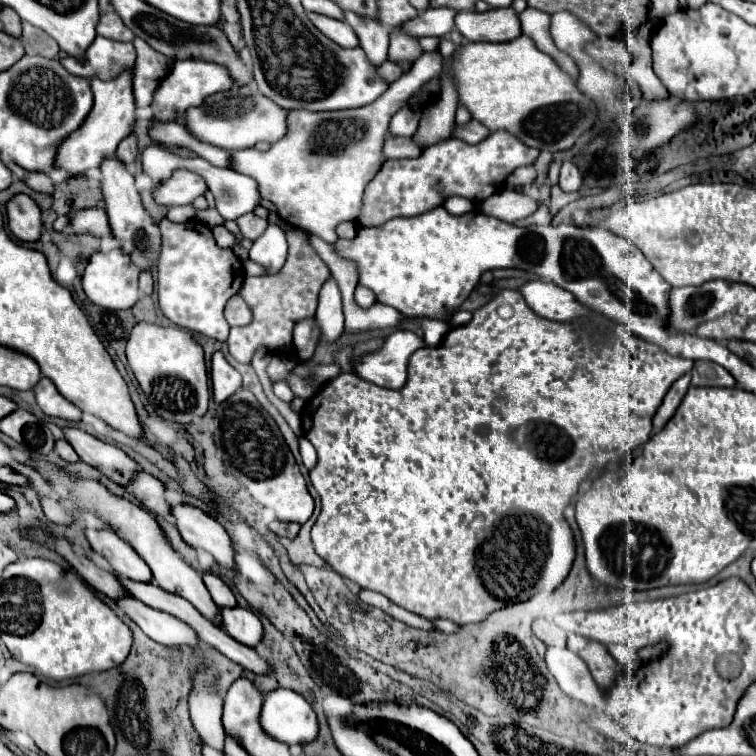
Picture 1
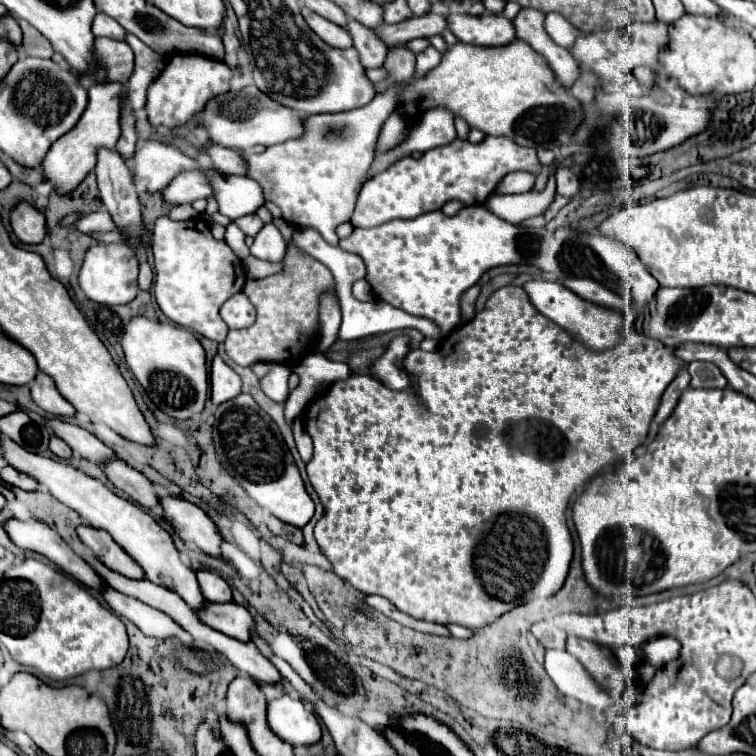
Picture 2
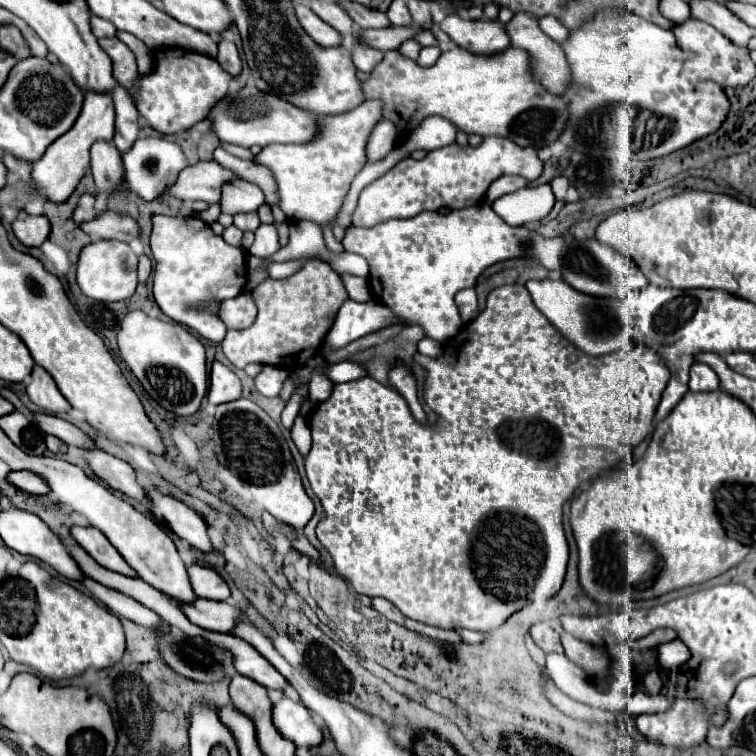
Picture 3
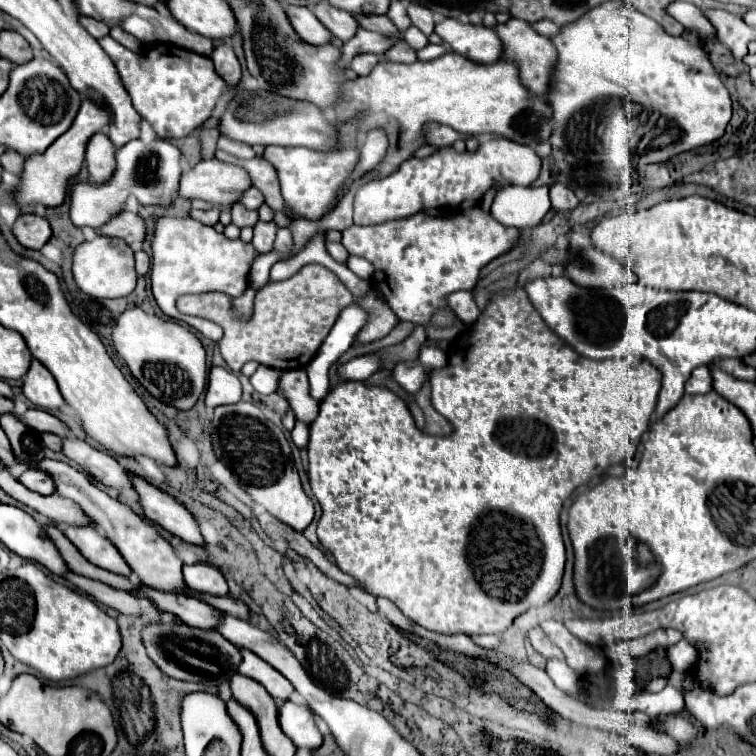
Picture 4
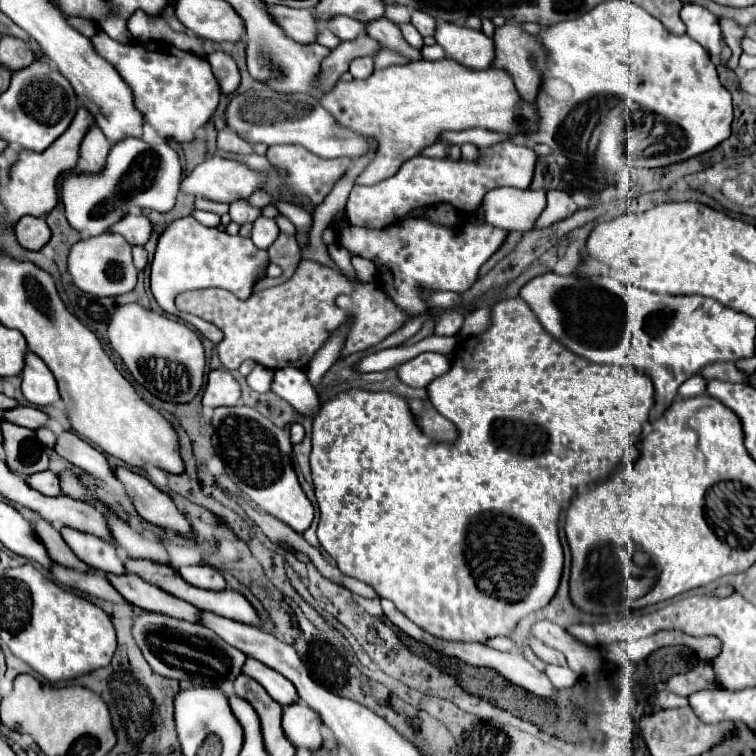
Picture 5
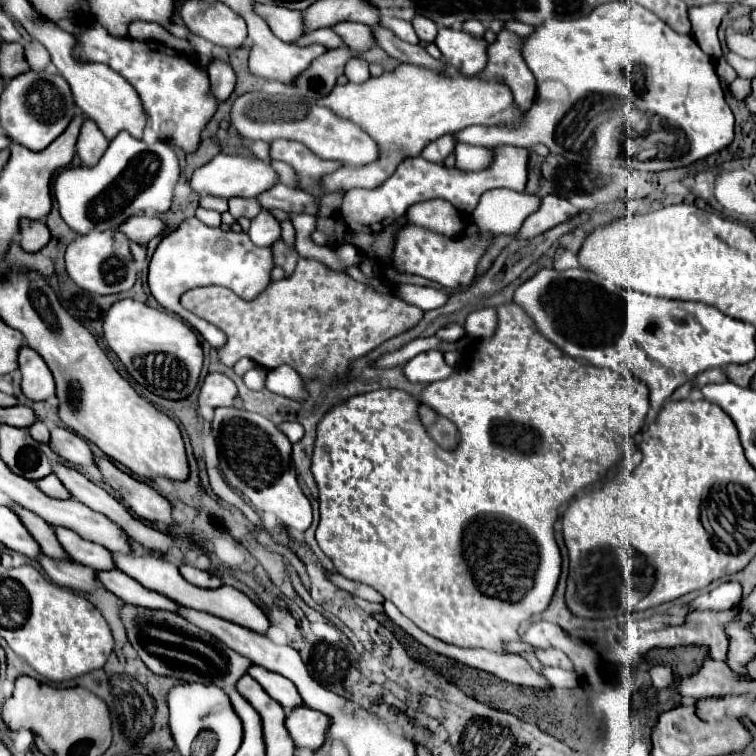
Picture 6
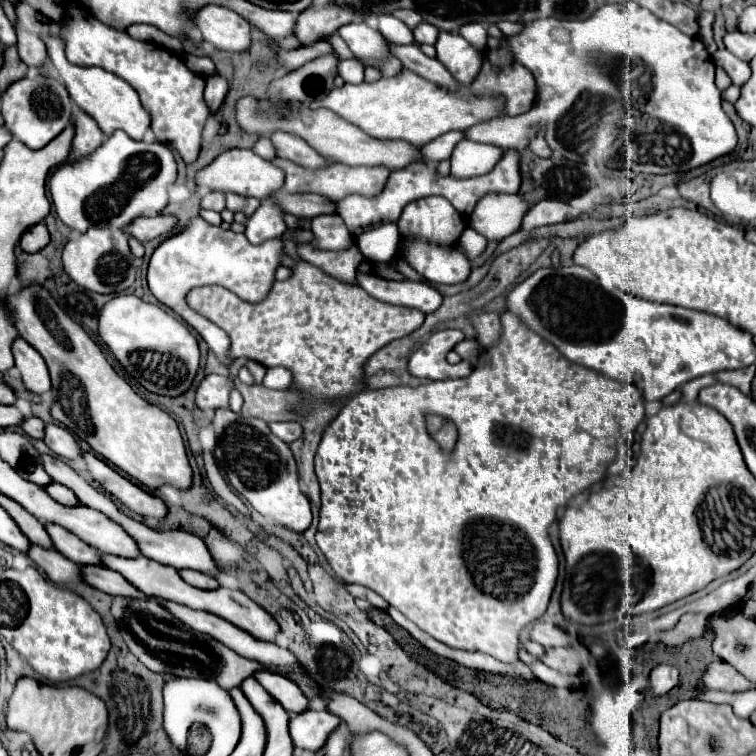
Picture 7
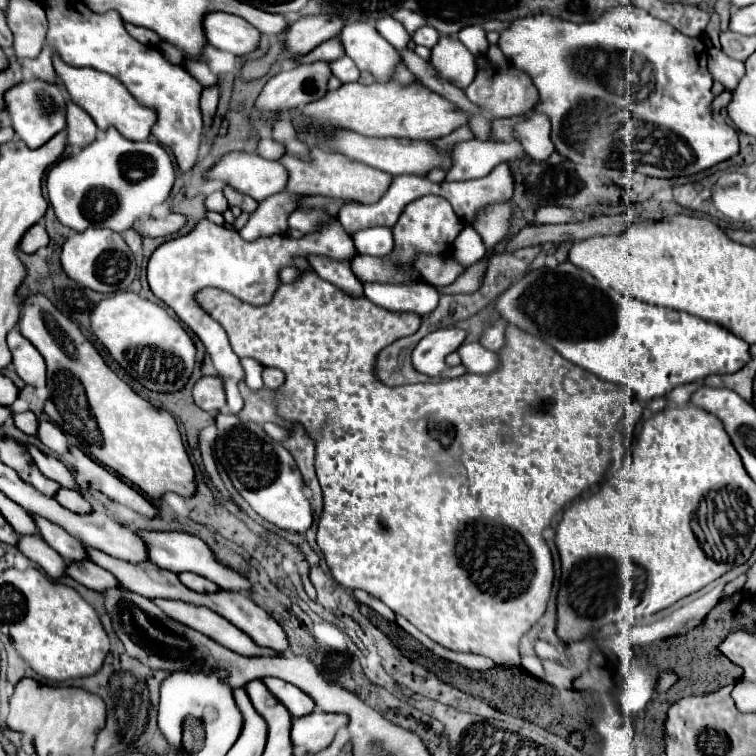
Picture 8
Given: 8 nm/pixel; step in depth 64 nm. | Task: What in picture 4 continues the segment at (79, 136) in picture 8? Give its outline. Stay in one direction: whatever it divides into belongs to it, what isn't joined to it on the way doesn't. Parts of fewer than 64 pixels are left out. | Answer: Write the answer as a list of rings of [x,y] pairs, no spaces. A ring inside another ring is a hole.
[[[94,134],[86,148],[86,166],[94,184],[106,182],[114,174],[116,146],[104,134]]]

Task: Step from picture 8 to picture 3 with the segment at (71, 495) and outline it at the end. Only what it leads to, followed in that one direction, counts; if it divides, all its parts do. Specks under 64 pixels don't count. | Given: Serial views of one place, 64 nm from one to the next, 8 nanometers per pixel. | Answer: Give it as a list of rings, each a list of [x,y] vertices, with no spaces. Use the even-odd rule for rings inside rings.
[[[8,472],[6,480],[12,486],[16,486],[16,488],[28,492],[28,494],[48,494],[50,492],[46,482],[40,476],[32,474],[32,472]]]

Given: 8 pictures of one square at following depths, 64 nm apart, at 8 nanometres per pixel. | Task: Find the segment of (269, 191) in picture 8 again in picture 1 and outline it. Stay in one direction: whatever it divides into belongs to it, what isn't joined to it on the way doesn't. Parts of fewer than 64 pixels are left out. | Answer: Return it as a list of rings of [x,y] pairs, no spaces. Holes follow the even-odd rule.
[[[180,168],[170,176],[170,180],[164,180],[162,184],[156,184],[152,190],[152,198],[156,204],[162,204],[166,208],[192,204],[194,198],[202,196],[206,192],[206,182],[202,176]]]

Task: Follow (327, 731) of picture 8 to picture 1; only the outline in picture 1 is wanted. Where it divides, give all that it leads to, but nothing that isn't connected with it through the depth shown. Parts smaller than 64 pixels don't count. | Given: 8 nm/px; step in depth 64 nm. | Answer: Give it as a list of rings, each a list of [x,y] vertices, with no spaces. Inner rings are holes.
[[[278,688],[264,696],[260,726],[268,736],[288,746],[312,742],[318,736],[318,722],[312,704],[288,688]]]

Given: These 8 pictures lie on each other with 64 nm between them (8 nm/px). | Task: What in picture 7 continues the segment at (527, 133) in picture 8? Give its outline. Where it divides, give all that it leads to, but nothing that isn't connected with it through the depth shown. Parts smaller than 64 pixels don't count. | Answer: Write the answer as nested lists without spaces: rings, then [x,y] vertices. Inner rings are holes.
[[[536,136],[532,142],[530,142],[530,146],[528,146],[536,156],[540,156],[540,158],[548,158],[550,154],[552,154],[552,150],[548,148],[548,144],[546,144],[546,140],[542,138],[542,136]]]

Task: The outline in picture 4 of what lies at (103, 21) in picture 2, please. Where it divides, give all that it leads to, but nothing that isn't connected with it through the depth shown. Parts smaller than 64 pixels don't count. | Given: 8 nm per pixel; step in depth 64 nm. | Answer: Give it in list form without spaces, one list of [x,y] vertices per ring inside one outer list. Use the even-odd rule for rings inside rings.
[[[82,16],[80,22],[82,22],[82,26],[84,26],[94,38],[102,38],[102,36],[110,34],[110,26],[104,24],[104,22],[98,22],[98,20],[94,20],[94,18],[86,18],[86,16]]]

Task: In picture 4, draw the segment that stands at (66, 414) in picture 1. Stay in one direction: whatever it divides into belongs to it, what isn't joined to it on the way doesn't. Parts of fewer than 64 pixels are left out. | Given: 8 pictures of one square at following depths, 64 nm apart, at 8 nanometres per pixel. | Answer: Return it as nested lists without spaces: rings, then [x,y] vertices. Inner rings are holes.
[[[32,360],[32,366],[24,376],[22,390],[24,396],[42,410],[60,410],[64,406],[62,394],[54,384],[54,376],[50,376],[50,372],[46,372],[46,368],[38,364],[38,360]]]

